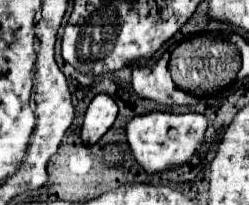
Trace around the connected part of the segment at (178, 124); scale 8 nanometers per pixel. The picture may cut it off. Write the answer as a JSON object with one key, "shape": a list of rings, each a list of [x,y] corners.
{"shape":[[[150,112],[144,116],[132,118],[126,126],[126,134],[136,162],[144,168],[146,174],[158,174],[190,162],[196,150],[204,144],[206,128],[208,128],[206,116],[196,112],[188,112],[188,114]]]}

